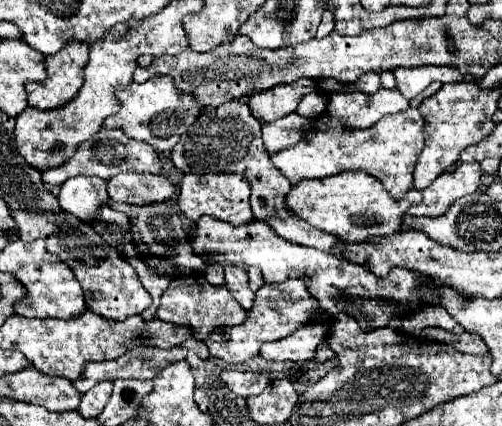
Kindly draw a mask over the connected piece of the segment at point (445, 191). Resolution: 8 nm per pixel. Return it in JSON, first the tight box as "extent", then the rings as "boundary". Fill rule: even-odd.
{"extent":[408,161,482,217],"boundary":[[[476,161],[456,165],[454,171],[442,173],[440,177],[436,177],[436,181],[428,189],[424,189],[420,207],[418,205],[410,207],[408,213],[410,215],[428,215],[428,217],[442,215],[454,199],[474,193],[480,185],[480,177],[482,177],[482,169]]]}

